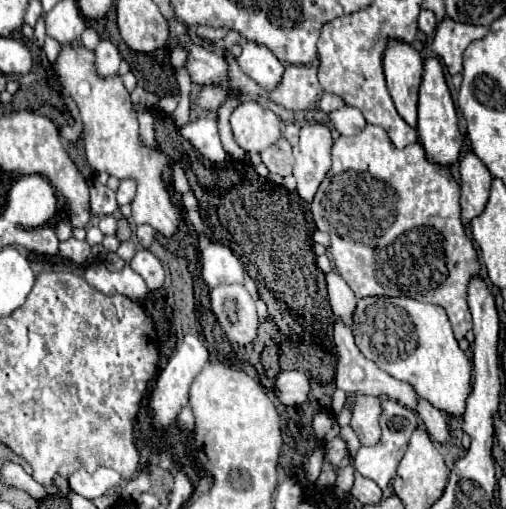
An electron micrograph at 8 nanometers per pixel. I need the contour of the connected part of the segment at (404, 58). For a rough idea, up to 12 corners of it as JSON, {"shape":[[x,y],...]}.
{"shape":[[388,40],[382,58],[398,114],[416,128],[422,56]]}

